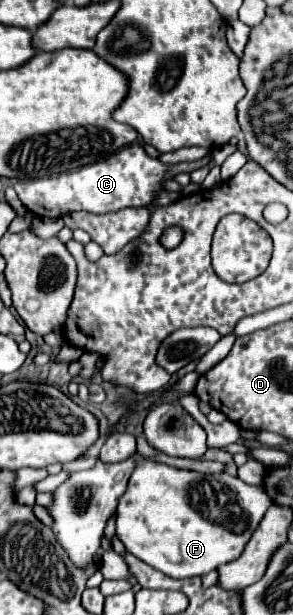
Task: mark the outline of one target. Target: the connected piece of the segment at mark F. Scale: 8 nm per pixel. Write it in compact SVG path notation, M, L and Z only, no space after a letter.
M138 457L138 465L128 481L126 493L118 501L116 509L116 535L122 539L124 547L150 567L162 571L172 579L192 579L204 577L206 573L218 569L240 557L248 539L256 531L264 513L272 501L264 493L264 487L248 485L238 477L228 473L194 473L174 467L154 463L152 459Z

